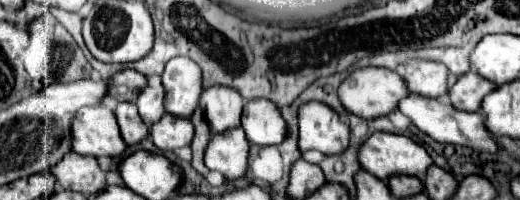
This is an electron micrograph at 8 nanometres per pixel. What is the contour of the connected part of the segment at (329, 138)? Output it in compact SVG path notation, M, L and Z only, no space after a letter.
M305 102L297 112L299 120L299 152L317 150L325 156L339 154L349 144L349 128L323 102Z

